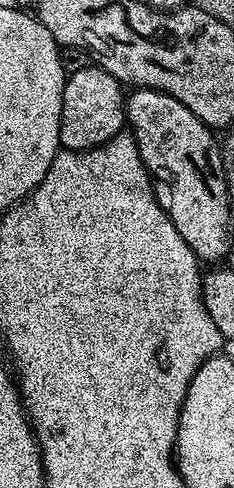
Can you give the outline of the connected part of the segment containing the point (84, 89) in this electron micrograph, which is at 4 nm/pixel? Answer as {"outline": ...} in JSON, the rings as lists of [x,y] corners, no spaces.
{"outline":[[[96,63],[83,67],[65,78],[61,108],[61,149],[93,149],[107,143],[126,128],[127,93],[120,81]]]}

